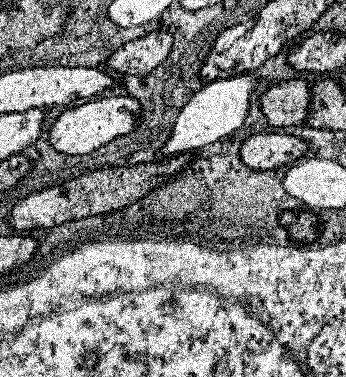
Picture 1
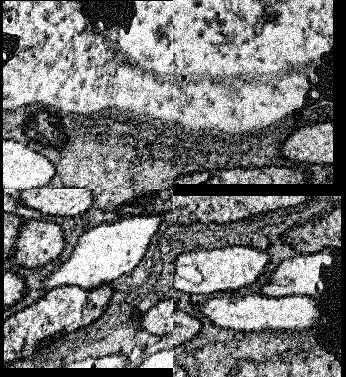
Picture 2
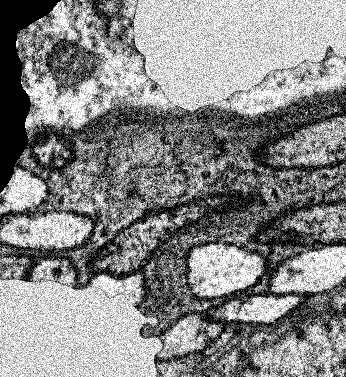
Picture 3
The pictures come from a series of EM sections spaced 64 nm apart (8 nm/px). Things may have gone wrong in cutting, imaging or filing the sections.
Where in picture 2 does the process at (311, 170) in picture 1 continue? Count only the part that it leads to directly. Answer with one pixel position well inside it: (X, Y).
(14, 166)

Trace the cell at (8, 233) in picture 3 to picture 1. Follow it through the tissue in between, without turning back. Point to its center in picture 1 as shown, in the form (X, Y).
(275, 149)

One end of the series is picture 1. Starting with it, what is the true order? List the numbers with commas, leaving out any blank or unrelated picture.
1, 2, 3

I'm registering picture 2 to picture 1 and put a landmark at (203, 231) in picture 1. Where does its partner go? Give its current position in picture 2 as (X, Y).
(146, 140)

